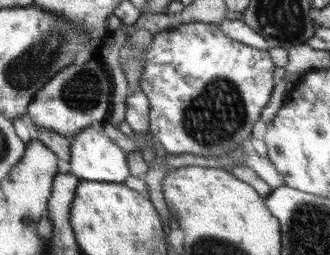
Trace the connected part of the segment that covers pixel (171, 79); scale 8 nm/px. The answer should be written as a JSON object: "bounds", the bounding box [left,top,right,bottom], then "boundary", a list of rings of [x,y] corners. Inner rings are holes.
{"bounds":[140,22,276,158],"boundary":[[[189,22],[188,24],[180,24],[168,28],[168,31],[158,32],[152,39],[152,44],[148,46],[148,50],[144,52],[144,66],[142,66],[142,80],[140,80],[140,90],[148,97],[150,101],[150,126],[149,133],[163,146],[164,150],[172,154],[198,154],[205,157],[221,158],[233,151],[248,140],[252,135],[252,127],[256,121],[261,118],[262,110],[268,104],[271,98],[272,90],[276,82],[274,82],[275,64],[266,50],[260,50],[248,46],[237,40],[232,40],[226,36],[216,24],[208,24],[205,22]]]}

